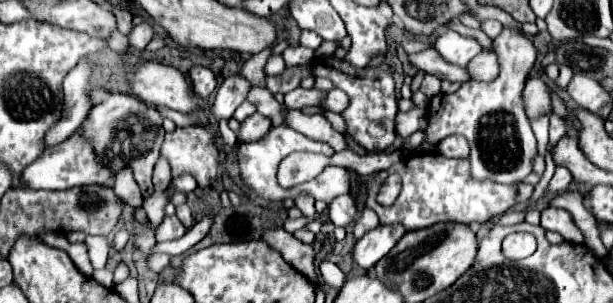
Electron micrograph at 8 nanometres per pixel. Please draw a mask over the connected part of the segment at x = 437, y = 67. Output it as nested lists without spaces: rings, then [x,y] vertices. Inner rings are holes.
[[[428,48],[420,54],[410,54],[410,62],[416,64],[420,70],[424,70],[426,74],[434,74],[440,80],[450,80],[450,82],[466,82],[470,80],[470,74],[466,68],[460,66],[450,66],[450,62],[446,62],[444,58],[440,58],[440,54],[434,48]]]

